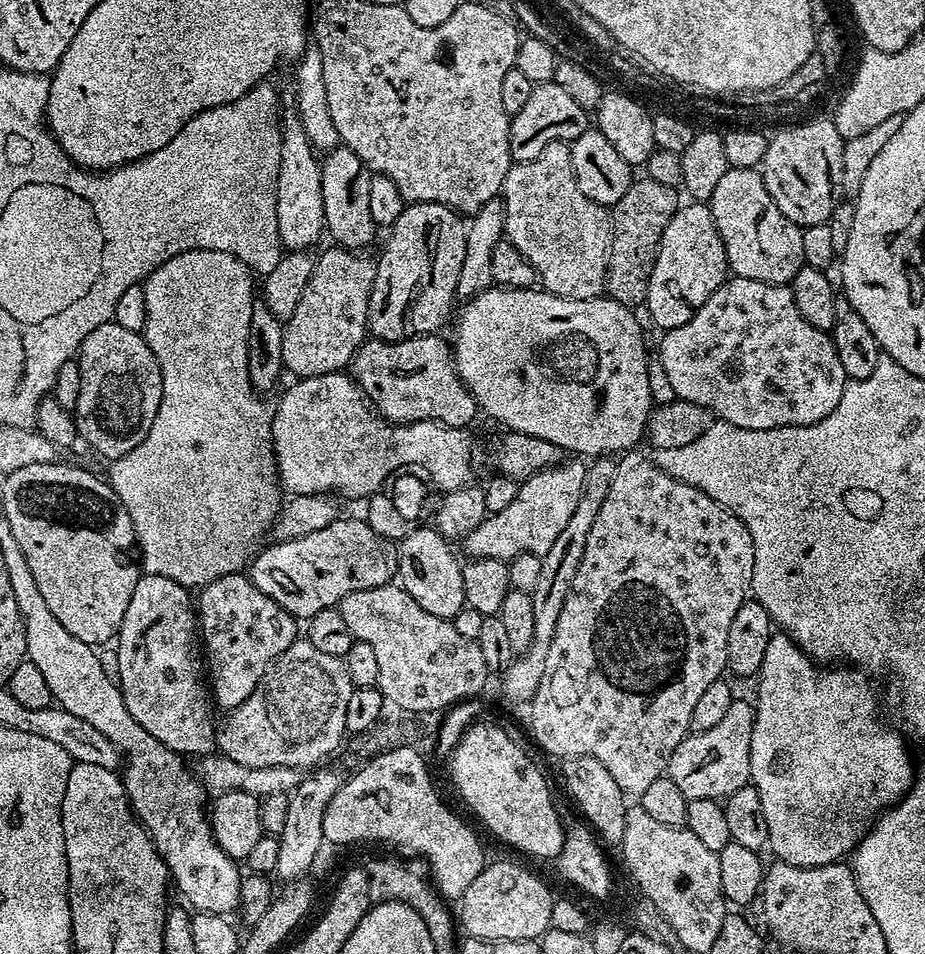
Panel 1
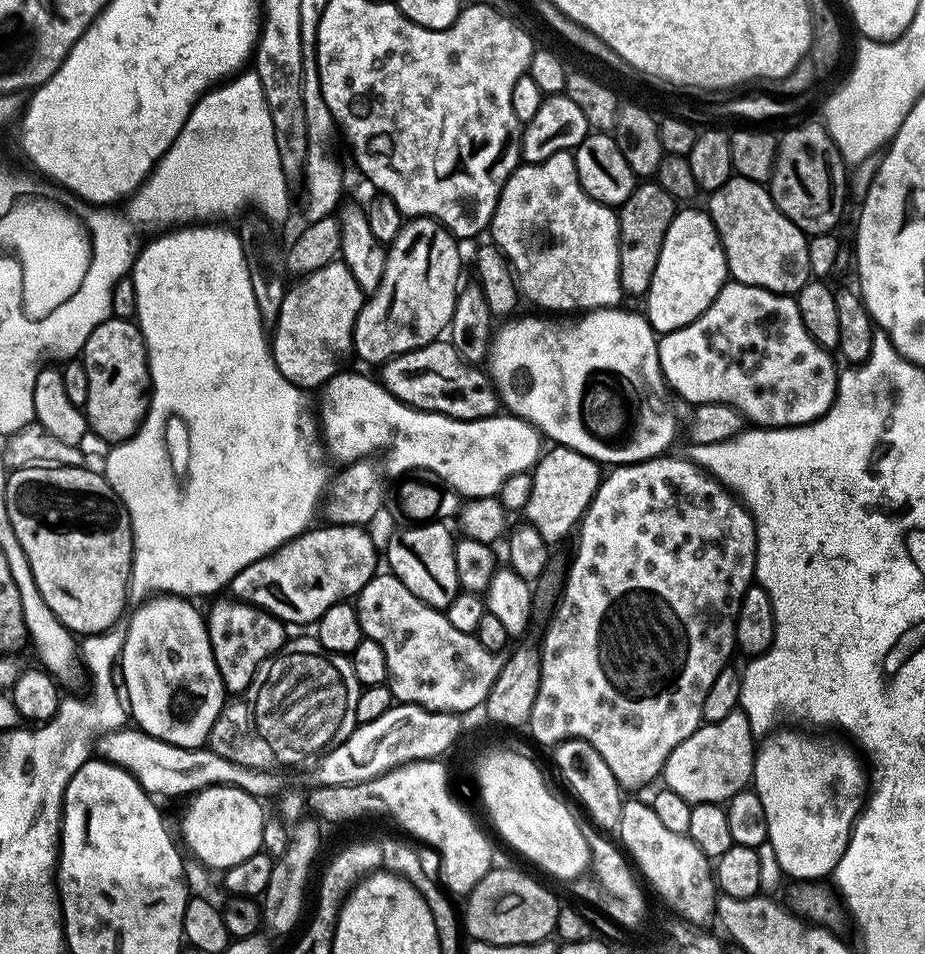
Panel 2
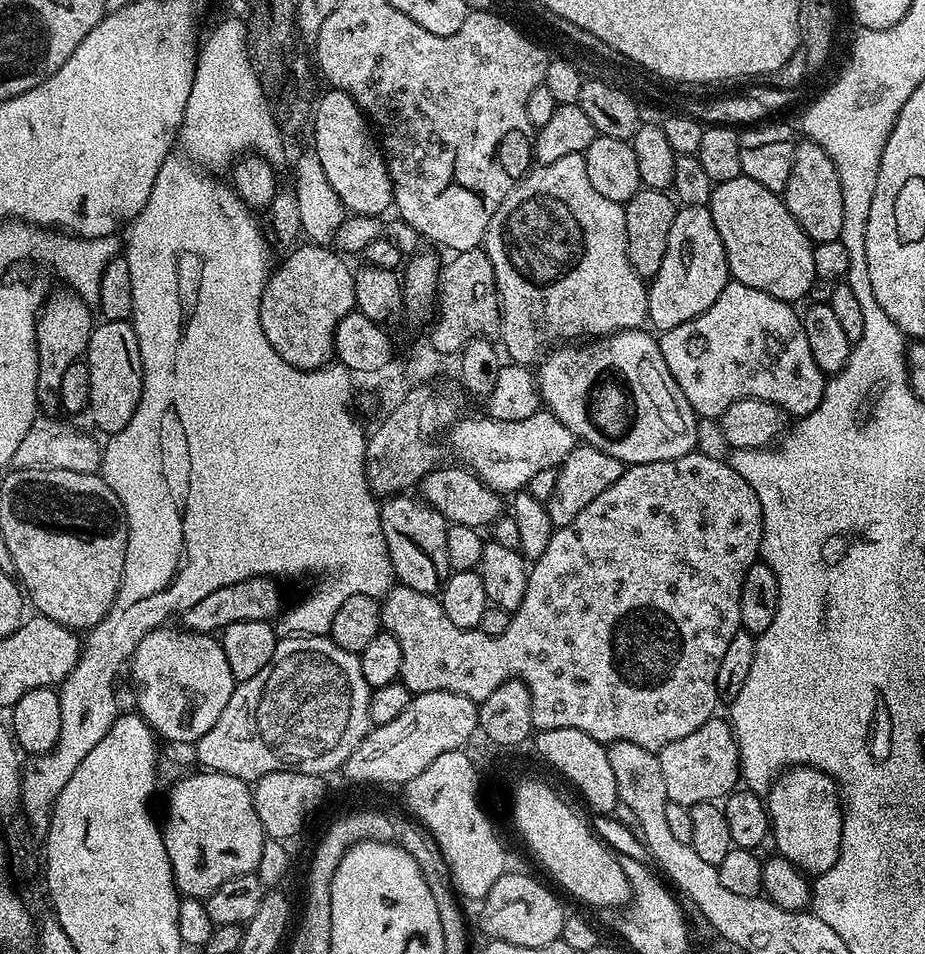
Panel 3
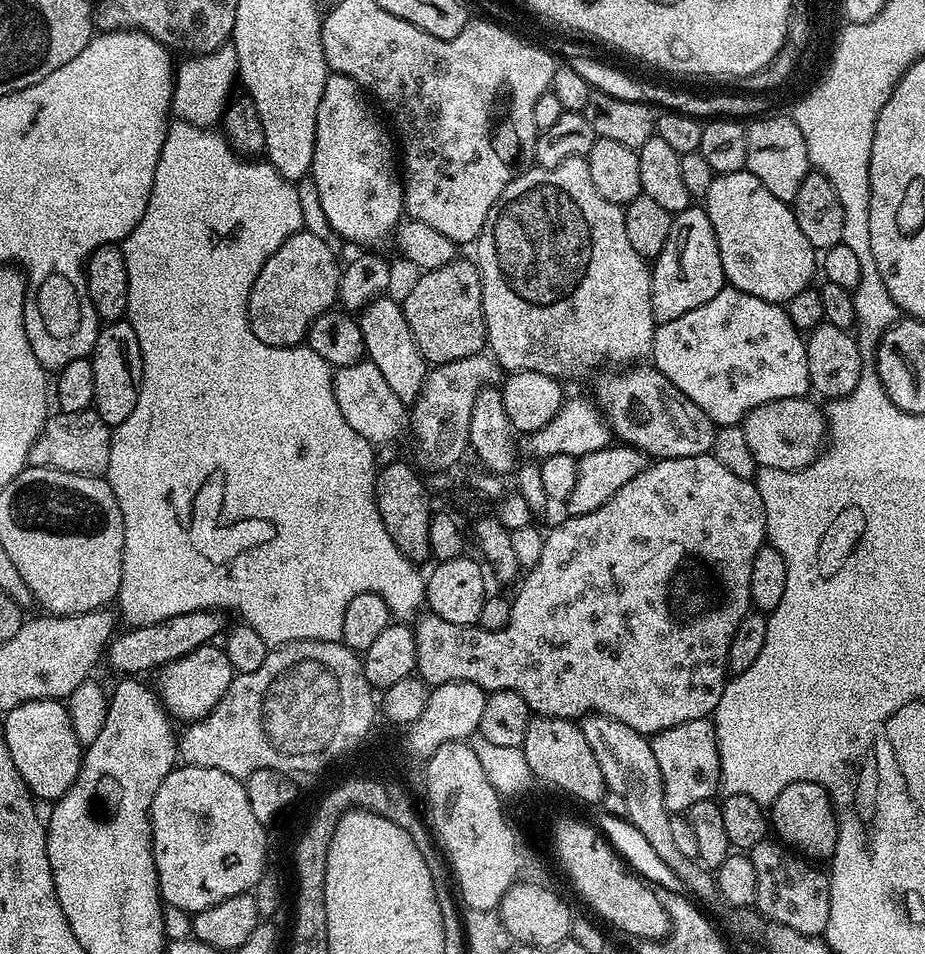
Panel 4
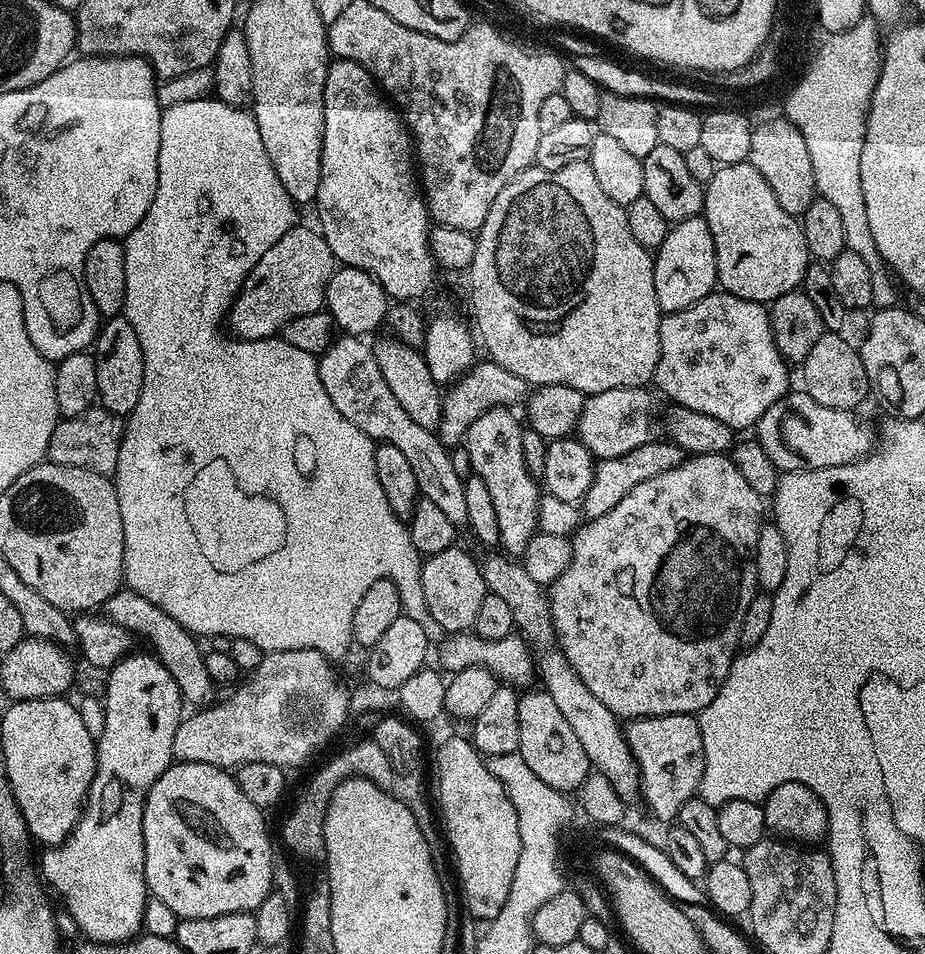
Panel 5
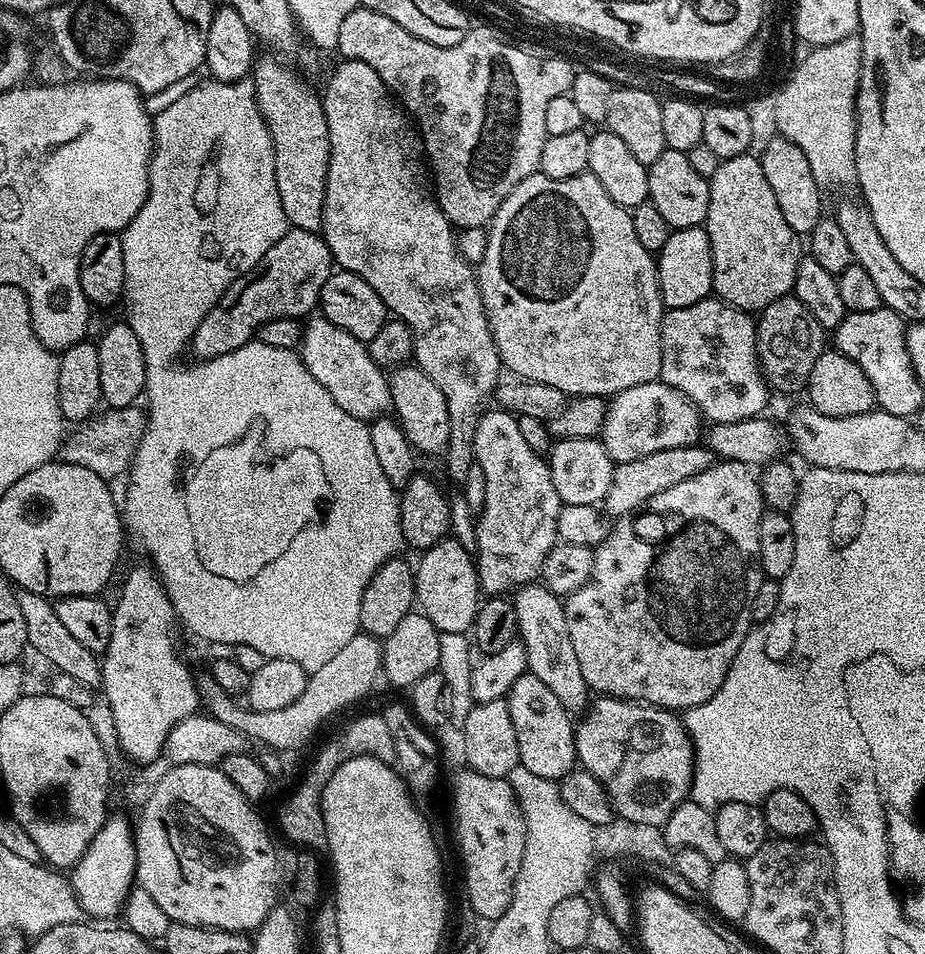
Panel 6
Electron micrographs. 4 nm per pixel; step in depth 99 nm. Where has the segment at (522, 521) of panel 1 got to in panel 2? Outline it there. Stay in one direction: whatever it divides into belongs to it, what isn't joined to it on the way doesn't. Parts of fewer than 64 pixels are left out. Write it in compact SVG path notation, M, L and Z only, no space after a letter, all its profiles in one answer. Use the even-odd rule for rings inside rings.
M552 446L541 455L539 464L532 469L532 489L528 504L522 509L522 516L549 546L556 546L563 536L573 535L574 529L584 518L584 511L590 506L602 479L601 465L595 460L578 454L578 450Z

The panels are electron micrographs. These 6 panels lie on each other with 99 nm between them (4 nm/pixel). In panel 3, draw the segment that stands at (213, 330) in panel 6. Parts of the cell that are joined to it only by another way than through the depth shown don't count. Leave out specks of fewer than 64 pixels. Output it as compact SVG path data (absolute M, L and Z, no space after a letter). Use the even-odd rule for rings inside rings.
M304 242L271 269L262 290L260 321L266 342L295 368L322 368L334 356L336 327L356 306L354 272L329 247Z

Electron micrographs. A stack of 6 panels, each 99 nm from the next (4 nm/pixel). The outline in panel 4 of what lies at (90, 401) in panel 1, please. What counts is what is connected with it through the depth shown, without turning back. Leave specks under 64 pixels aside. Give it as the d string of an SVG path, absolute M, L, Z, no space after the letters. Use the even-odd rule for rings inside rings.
M127 319L105 323L92 347L90 359L94 370L94 410L102 422L110 426L126 422L138 402L144 373L144 359L138 346L138 334L134 334L134 326Z

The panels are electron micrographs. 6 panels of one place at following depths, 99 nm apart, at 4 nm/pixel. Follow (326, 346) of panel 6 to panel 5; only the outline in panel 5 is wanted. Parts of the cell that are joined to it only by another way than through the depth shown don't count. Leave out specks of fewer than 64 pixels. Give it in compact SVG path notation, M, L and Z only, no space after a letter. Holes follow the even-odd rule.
M340 334L333 339L332 345L319 357L319 361L322 386L326 386L326 394L330 394L330 402L334 402L338 414L342 414L346 422L354 422L354 426L358 426L358 430L362 430L362 434L374 442L402 450L402 455L414 470L420 496L436 503L445 512L446 518L450 518L450 522L458 526L467 525L465 477L454 470L452 452L440 441L435 431L418 426L418 422L414 422L414 418L402 410L390 386L386 386L382 370L378 370L371 347L359 336Z

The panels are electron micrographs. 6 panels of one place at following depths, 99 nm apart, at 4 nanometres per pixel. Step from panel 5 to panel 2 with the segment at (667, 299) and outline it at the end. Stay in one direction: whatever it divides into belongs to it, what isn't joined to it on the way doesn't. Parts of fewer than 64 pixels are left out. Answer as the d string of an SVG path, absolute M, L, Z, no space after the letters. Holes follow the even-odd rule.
M692 206L677 211L670 222L670 230L666 230L662 254L658 254L658 266L654 266L654 278L648 287L646 315L658 334L673 332L694 322L730 280L724 247L711 216L703 207L688 207Z

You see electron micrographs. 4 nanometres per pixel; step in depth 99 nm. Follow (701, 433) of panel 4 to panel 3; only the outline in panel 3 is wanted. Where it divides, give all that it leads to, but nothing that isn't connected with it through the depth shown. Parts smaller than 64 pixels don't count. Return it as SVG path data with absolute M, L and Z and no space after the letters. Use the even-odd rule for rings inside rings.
M627 328L625 332L613 332L610 336L592 338L587 342L572 342L567 346L556 346L547 353L546 359L539 365L539 368L538 387L547 411L556 415L583 443L589 444L591 448L602 450L602 454L610 454L610 458L618 458L624 465L631 466L634 464L645 464L646 462L677 460L686 454L690 454L696 448L698 417L695 410L690 406L690 402L686 402L686 394L682 394L682 390L674 382L674 378L670 374L670 370L660 353L659 339L651 331Z

